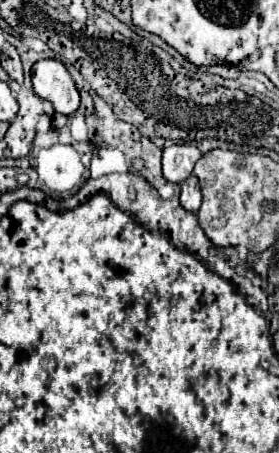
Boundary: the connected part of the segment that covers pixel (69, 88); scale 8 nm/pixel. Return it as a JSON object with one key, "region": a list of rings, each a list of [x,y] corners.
{"region":[[[43,59],[33,65],[33,91],[53,103],[57,113],[71,115],[79,107],[79,91],[67,67],[57,59]]]}

